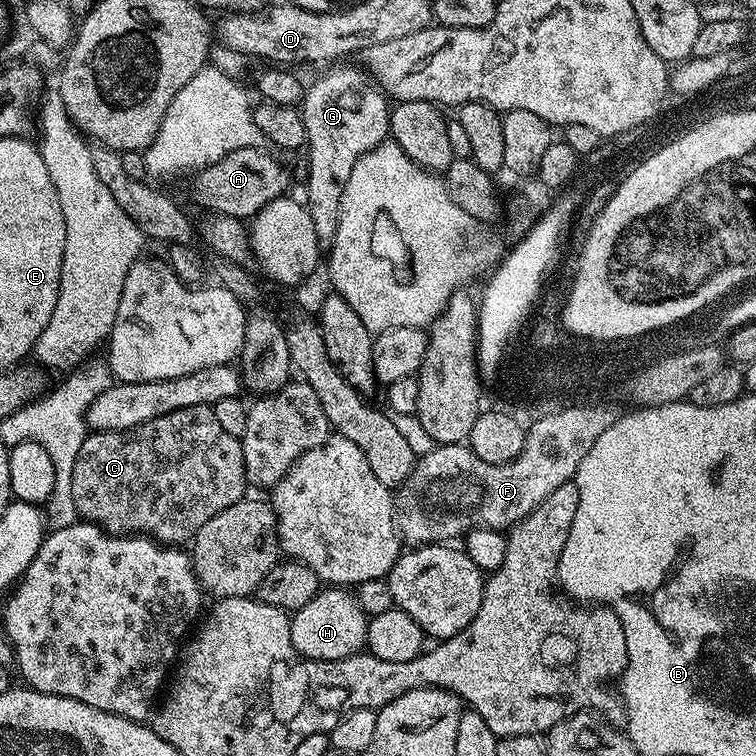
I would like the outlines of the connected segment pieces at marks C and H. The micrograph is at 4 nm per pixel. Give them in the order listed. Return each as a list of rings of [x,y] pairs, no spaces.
[[[207,404],[150,418],[150,422],[130,430],[92,432],[82,442],[74,462],[74,506],[81,521],[96,524],[106,532],[150,536],[165,546],[187,545],[214,514],[222,514],[226,506],[245,499],[244,491],[249,488],[241,437],[229,434]]]
[[[328,586],[310,598],[302,610],[291,613],[288,640],[297,657],[304,660],[341,660],[355,656],[367,645],[370,619],[359,599],[340,586]]]

